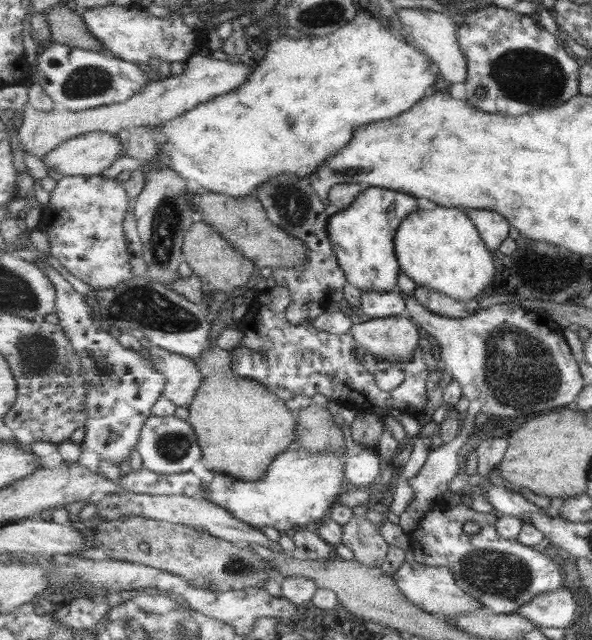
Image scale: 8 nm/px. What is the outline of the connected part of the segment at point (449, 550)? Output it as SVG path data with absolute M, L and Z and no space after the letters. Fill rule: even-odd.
M444 499L437 502L434 508L421 517L417 530L413 530L409 543L414 551L415 562L429 566L447 566L455 573L457 583L467 594L473 595L483 601L483 608L495 614L509 614L517 612L520 606L531 602L533 598L545 592L561 590L565 586L564 568L561 566L561 559L554 554L547 554L534 550L531 546L519 542L518 539L508 539L501 536L497 530L496 522L498 515L477 512L470 506L451 506ZM470 519L476 521L481 530L479 533L467 534L465 532L465 521Z

